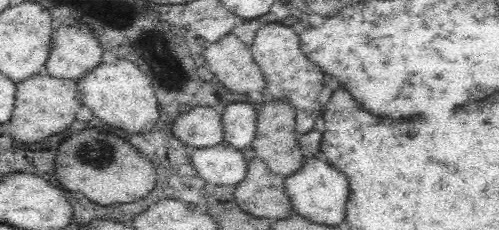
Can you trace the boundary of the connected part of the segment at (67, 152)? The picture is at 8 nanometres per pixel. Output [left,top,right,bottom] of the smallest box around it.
[55,128,157,207]

